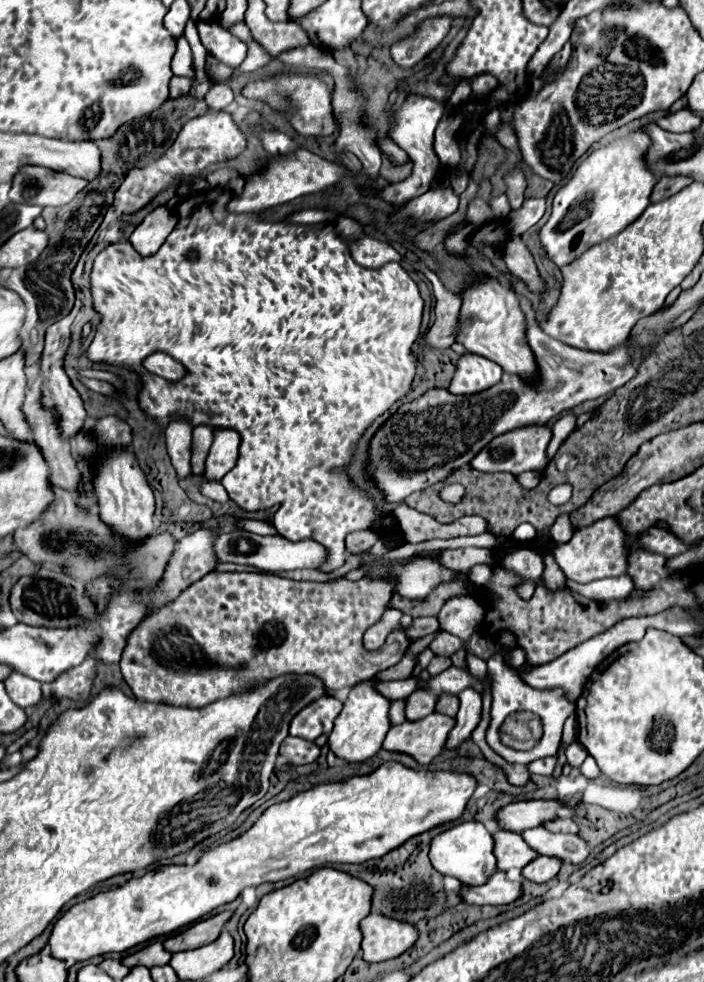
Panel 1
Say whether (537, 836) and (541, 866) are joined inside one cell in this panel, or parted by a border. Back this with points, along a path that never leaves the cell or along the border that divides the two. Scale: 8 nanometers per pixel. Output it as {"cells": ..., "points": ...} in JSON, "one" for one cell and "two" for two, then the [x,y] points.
{"cells":"two","points":[[538,856],[547,855],[552,857],[559,857],[563,862]]}

